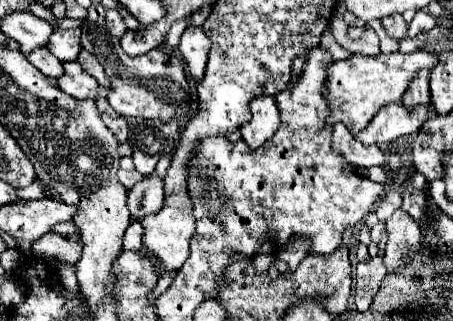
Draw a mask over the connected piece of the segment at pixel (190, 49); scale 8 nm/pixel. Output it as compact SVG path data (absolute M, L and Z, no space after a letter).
M202 25L188 27L180 39L178 49L184 55L188 73L196 81L200 81L200 77L204 77L204 69L206 69L206 61L208 61L208 53L210 53L210 37L206 35L204 27Z

